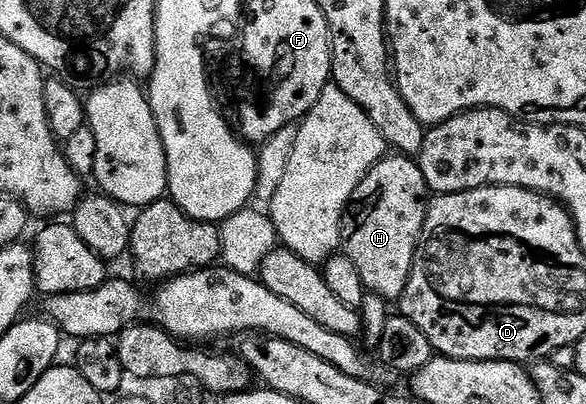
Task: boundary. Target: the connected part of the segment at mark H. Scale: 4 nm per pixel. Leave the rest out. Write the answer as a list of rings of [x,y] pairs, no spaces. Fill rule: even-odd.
[[[385,156],[367,173],[365,180],[361,180],[347,206],[347,213],[343,215],[341,250],[353,260],[353,268],[357,268],[357,276],[361,276],[364,291],[384,300],[403,297],[428,205],[425,176],[418,161],[410,157]]]

